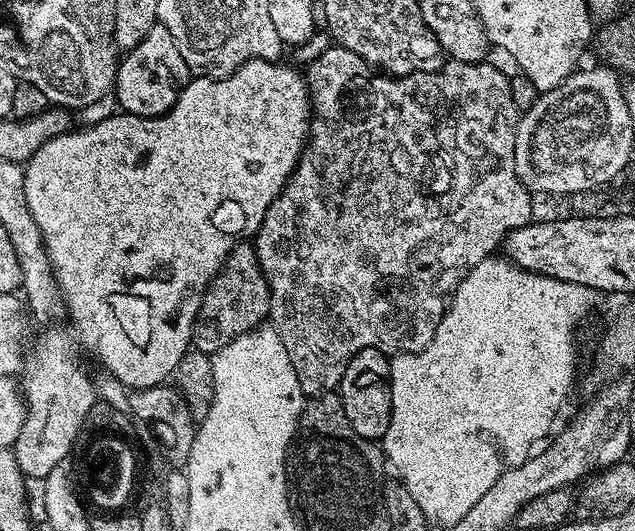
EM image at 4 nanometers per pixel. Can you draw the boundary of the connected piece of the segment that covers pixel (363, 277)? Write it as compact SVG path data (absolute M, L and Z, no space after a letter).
M335 44L329 45L329 47L329 50L322 51L309 64L308 70L306 69L308 93L312 96L312 121L308 123L308 142L305 144L303 152L300 153L298 164L294 168L290 180L285 184L284 190L276 197L274 204L270 204L270 208L266 212L266 216L262 220L262 224L258 228L254 239L258 264L262 268L270 288L270 300L272 301L270 322L271 325L276 327L278 336L282 336L282 344L286 344L286 352L290 356L290 364L294 364L294 372L298 376L298 384L302 384L302 392L306 396L315 396L335 391L339 387L342 376L350 364L350 360L354 360L354 356L358 352L362 352L362 348L378 348L382 353L389 356L417 354L418 351L427 348L430 340L434 340L434 332L438 332L438 324L444 319L444 311L448 309L449 301L462 284L462 280L468 277L468 273L475 266L482 264L482 260L493 257L510 232L522 228L526 223L533 221L534 218L534 214L532 214L533 195L524 187L514 168L514 140L516 139L518 111L511 95L511 84L508 74L504 75L498 67L491 66L491 61L488 60L482 62L453 62L448 60L445 61L443 68L434 72L414 72L413 74L393 76L383 72L374 72L373 67L368 66L366 60L362 60L362 56L358 56L346 48Z

